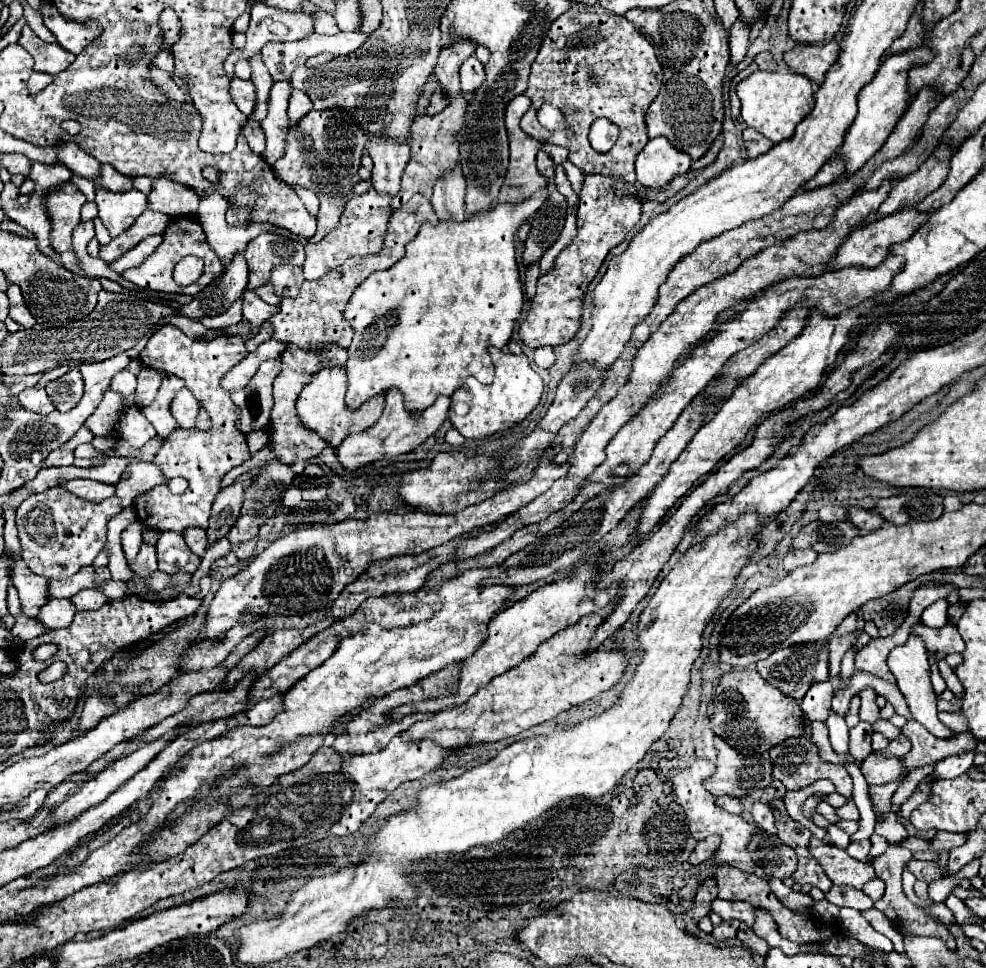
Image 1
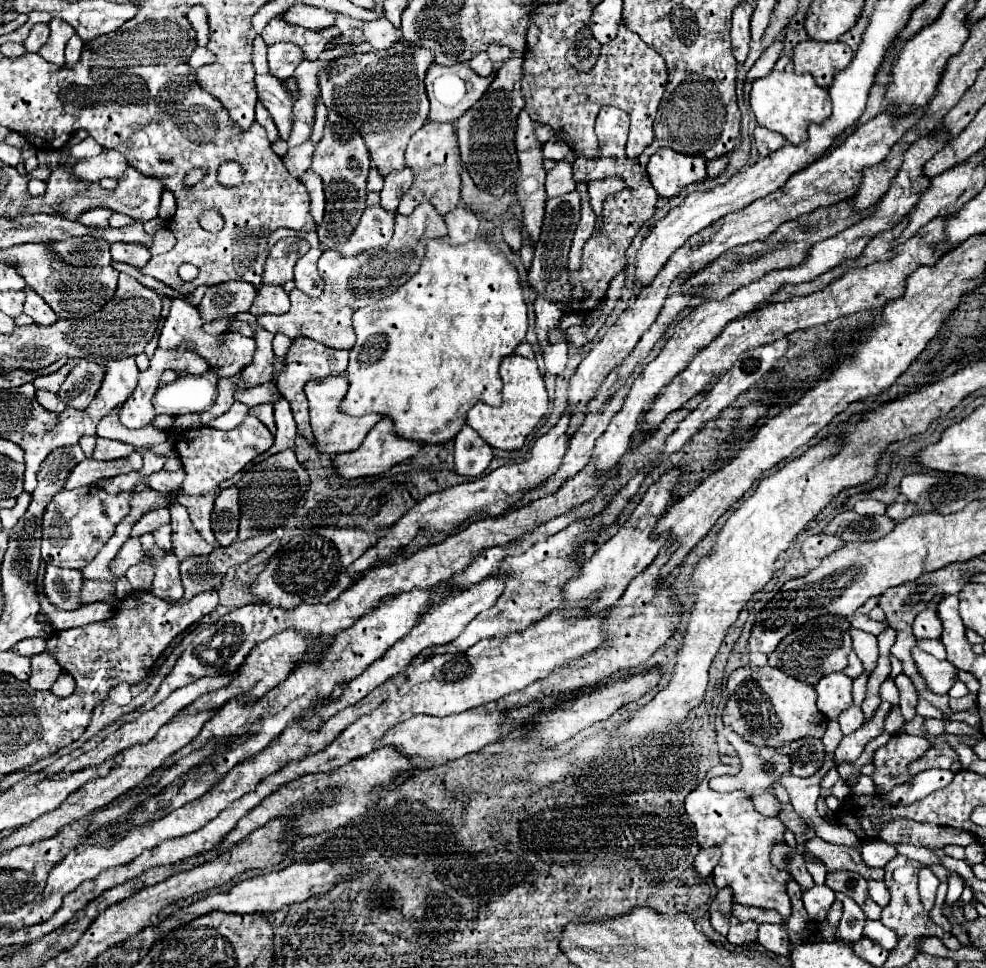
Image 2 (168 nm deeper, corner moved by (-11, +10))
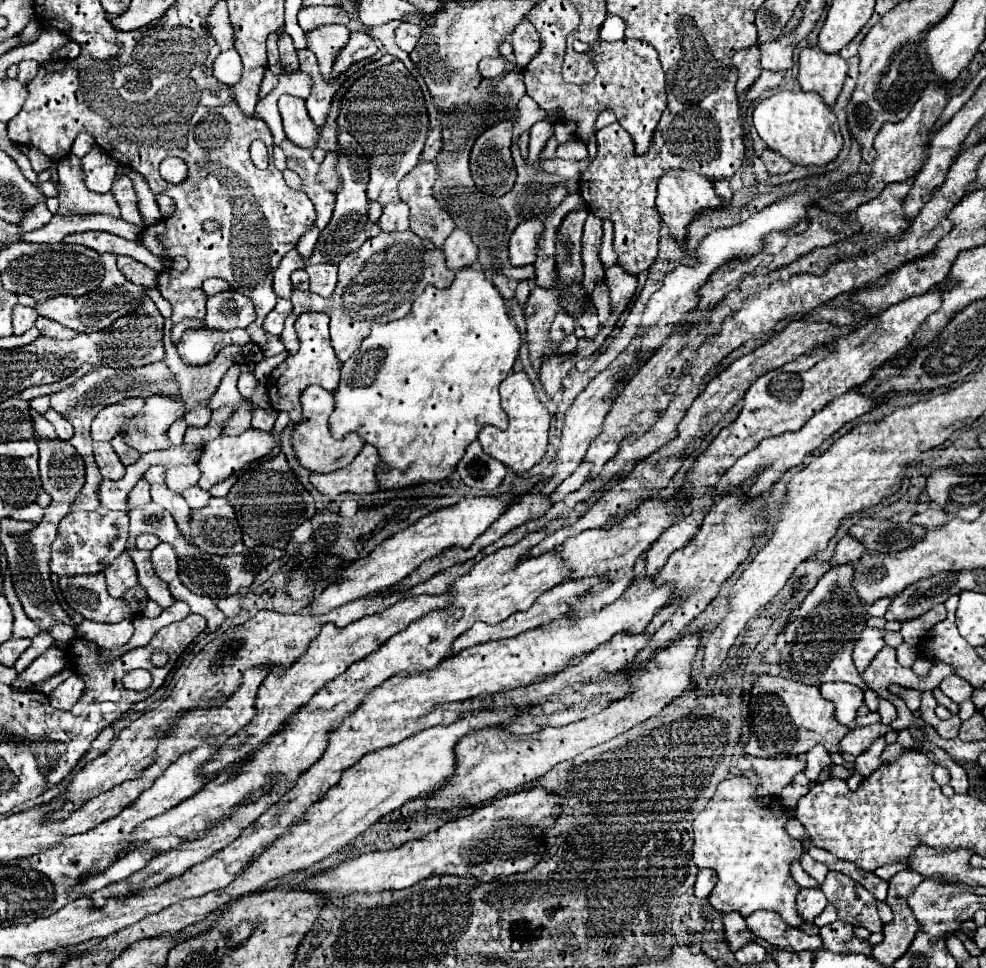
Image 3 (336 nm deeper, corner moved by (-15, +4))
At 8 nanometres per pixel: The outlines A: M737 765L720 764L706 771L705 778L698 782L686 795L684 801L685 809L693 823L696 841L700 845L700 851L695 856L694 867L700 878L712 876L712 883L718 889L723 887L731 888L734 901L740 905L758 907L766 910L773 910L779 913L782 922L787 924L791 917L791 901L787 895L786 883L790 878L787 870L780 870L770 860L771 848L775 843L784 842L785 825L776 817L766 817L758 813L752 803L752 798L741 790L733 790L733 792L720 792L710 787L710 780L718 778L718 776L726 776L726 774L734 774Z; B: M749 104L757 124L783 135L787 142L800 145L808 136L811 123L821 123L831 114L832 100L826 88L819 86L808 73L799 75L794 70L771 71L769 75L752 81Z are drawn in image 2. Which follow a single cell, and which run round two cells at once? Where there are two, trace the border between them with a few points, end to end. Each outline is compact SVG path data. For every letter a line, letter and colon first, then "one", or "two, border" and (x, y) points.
A: two, border (700, 848), (711, 845), (719, 847), (720, 853), (718, 861), (711, 871), (712, 875)
B: one

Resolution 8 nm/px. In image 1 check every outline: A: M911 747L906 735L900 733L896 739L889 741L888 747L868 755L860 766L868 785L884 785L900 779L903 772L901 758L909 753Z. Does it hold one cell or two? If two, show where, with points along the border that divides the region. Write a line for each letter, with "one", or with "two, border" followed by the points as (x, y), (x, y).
A: two, border (873, 754), (893, 755), (900, 759)

